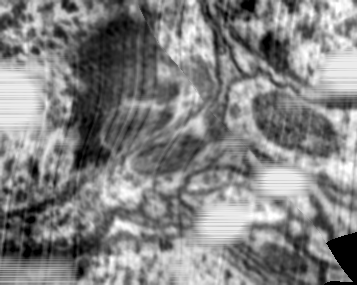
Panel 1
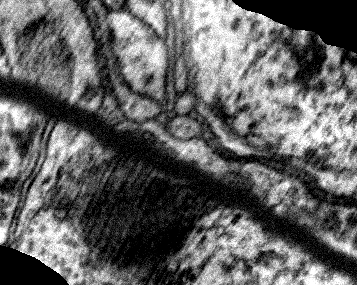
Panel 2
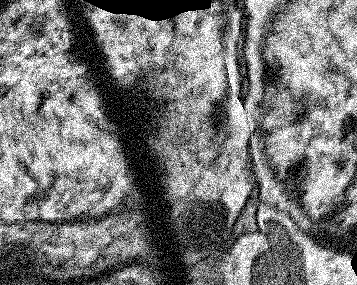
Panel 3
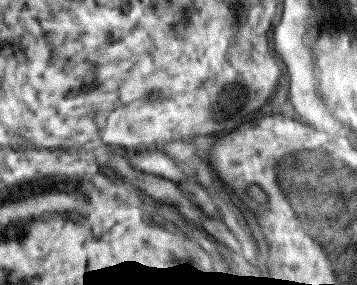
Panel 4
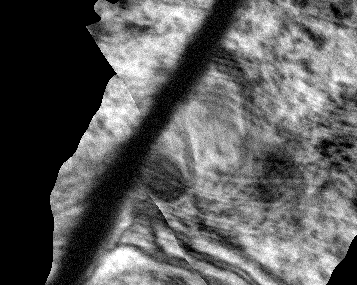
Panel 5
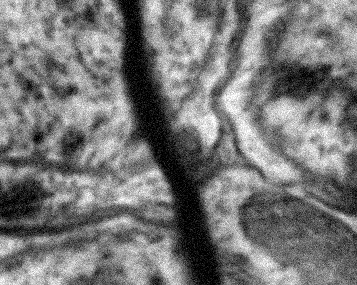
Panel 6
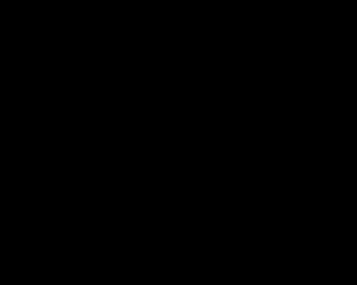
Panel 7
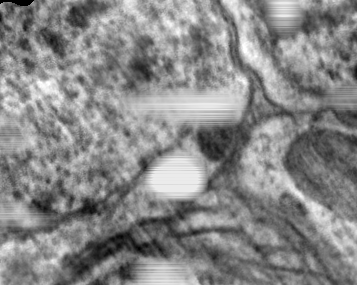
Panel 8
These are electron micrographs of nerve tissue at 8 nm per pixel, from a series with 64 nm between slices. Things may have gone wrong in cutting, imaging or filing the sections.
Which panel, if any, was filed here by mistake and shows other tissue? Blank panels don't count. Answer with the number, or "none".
none

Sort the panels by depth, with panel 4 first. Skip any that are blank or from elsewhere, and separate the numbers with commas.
4, 8, 6, 5, 3, 1, 2

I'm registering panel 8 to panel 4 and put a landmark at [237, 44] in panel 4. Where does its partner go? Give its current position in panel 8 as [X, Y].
[207, 74]

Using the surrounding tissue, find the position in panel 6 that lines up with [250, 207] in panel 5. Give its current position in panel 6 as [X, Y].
[162, 67]

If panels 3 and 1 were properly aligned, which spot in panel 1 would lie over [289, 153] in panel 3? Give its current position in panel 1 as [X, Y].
[253, 31]

